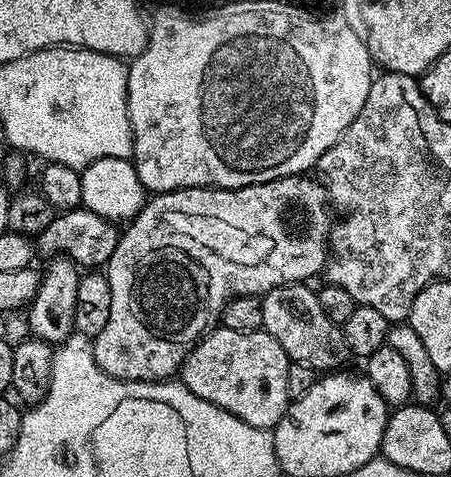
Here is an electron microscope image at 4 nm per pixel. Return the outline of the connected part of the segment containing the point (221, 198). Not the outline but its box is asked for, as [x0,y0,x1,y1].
[92,174,335,382]

